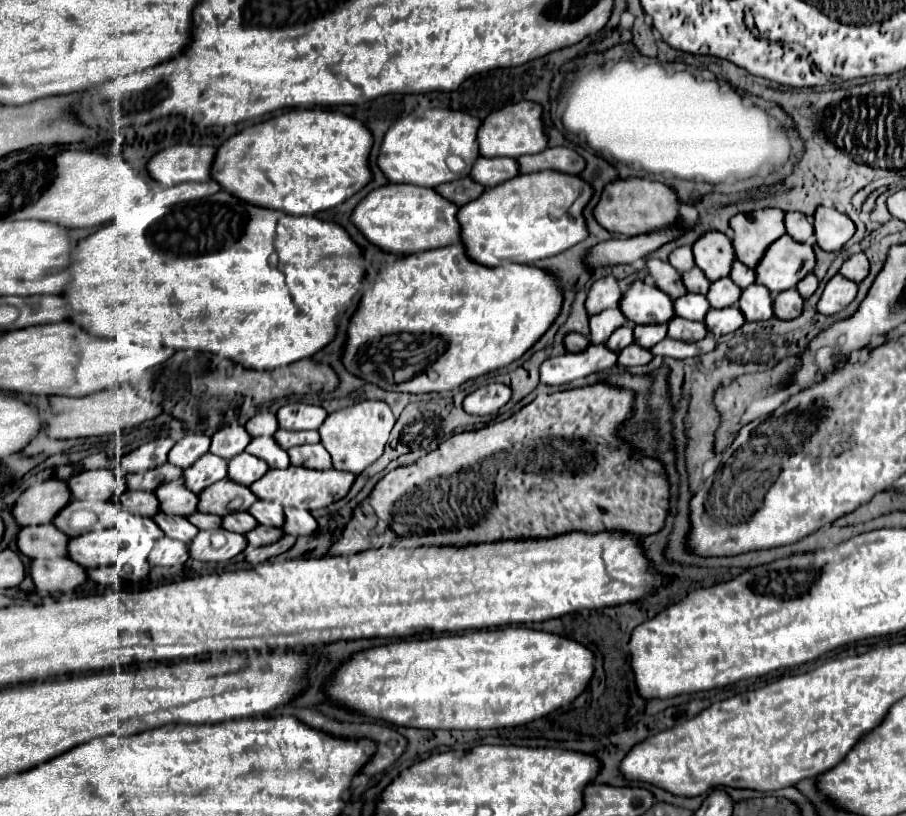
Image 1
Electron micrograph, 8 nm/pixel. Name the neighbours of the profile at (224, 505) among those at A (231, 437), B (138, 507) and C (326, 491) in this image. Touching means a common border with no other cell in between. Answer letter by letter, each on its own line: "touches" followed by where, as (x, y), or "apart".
A: apart
B: apart
C: touches (252, 492)

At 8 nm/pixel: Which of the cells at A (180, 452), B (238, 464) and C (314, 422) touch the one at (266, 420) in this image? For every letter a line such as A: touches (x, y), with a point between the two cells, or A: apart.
A: apart
B: apart
C: touches (277, 420)

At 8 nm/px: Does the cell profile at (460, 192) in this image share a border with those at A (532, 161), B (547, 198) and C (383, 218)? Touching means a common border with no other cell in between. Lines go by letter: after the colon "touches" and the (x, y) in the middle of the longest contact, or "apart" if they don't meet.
A: apart
B: touches (474, 198)
C: touches (445, 198)

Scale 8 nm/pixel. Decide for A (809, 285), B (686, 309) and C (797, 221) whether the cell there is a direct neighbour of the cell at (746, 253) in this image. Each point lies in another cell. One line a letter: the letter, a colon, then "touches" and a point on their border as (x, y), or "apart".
A: apart
B: apart
C: touches (784, 223)

